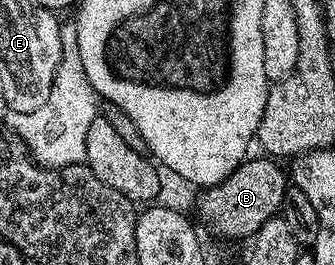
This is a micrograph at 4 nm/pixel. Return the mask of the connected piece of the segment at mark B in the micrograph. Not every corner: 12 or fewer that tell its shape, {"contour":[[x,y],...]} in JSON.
{"contour":[[248,158],[197,193],[197,221],[251,239],[290,187],[275,159]]}

